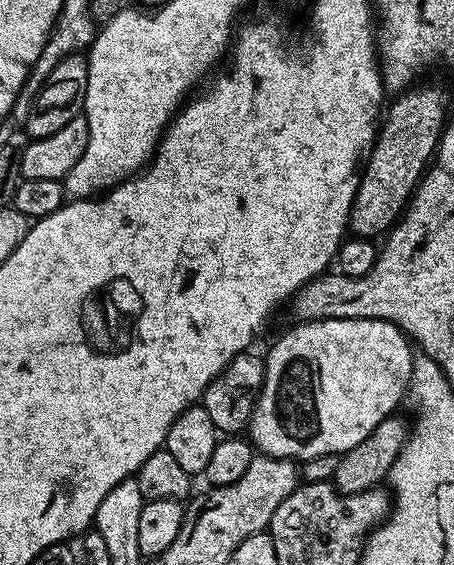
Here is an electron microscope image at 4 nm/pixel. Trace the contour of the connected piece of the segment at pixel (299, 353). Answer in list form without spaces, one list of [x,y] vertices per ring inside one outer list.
[[[328,319],[298,323],[293,327],[295,329],[288,330],[271,347],[270,354],[265,354],[264,383],[250,416],[249,440],[259,454],[284,457],[295,463],[320,455],[344,454],[356,447],[360,439],[368,439],[376,426],[397,410],[394,408],[401,401],[403,404],[410,388],[415,350],[397,325],[380,319]]]

